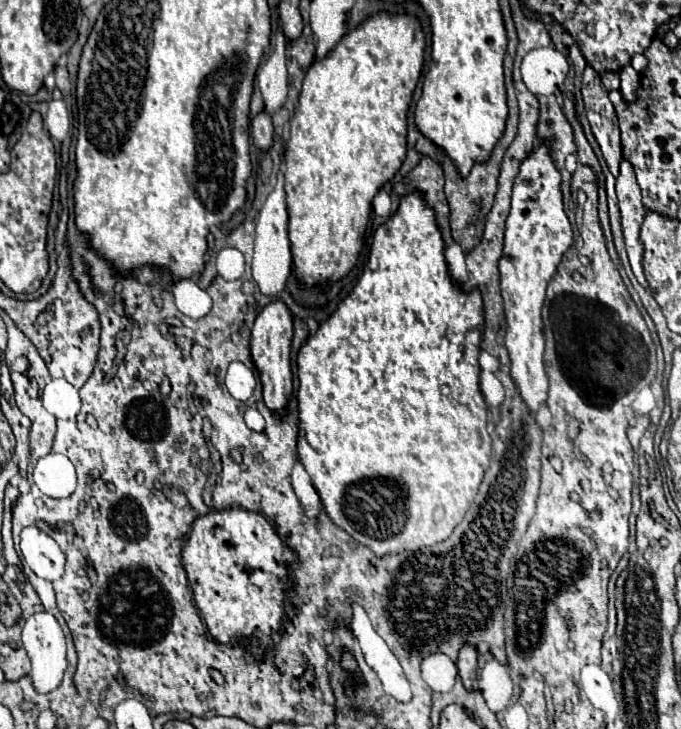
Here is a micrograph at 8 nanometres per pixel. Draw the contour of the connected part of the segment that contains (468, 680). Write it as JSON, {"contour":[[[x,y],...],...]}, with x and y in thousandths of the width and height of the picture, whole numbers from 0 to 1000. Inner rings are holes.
{"contour":[[[680,883],[674,903],[671,903],[671,916],[674,916],[674,925],[677,925],[683,944],[692,947],[698,941],[698,933],[700,933],[700,925],[698,925],[698,919],[700,919],[700,889],[695,883]]]}

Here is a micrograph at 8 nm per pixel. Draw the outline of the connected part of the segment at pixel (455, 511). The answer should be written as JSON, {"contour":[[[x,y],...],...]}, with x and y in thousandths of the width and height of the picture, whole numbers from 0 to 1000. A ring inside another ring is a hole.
{"contour":[[[612,263],[595,269],[583,285],[583,291],[554,313],[548,324],[548,337],[542,348],[542,359],[524,384],[518,401],[501,414],[495,428],[471,444],[463,464],[454,464],[451,472],[439,480],[436,488],[436,516],[439,516],[439,631],[451,650],[457,653],[471,689],[480,700],[480,708],[504,724],[512,735],[518,735],[527,746],[545,752],[545,757],[557,765],[568,760],[589,757],[612,757],[624,749],[645,746],[656,741],[665,724],[680,713],[686,697],[692,694],[700,669],[709,658],[709,647],[718,642],[721,626],[721,598],[715,593],[715,557],[709,540],[703,535],[703,472],[706,472],[706,447],[709,447],[709,414],[700,398],[683,403],[674,392],[665,390],[653,348],[651,348],[651,326],[639,307],[639,294],[624,283]]]}

